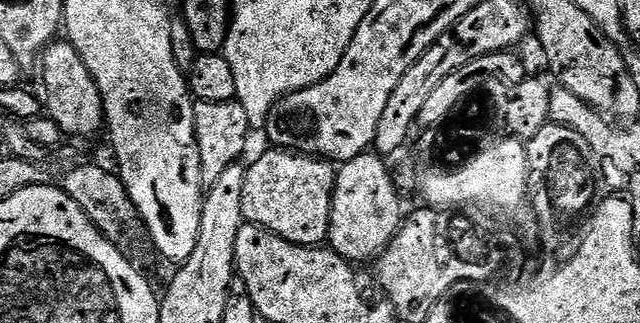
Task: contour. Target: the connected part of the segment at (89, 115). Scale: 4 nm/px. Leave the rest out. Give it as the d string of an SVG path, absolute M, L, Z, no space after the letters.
M56 39L51 42L51 46L44 51L41 58L41 74L43 73L43 89L47 92L45 96L46 116L52 117L59 124L60 131L70 137L91 137L94 133L103 133L105 129L105 114L103 112L103 100L99 94L97 83L93 75L89 75L89 67L77 55L77 51L71 42L66 39Z

